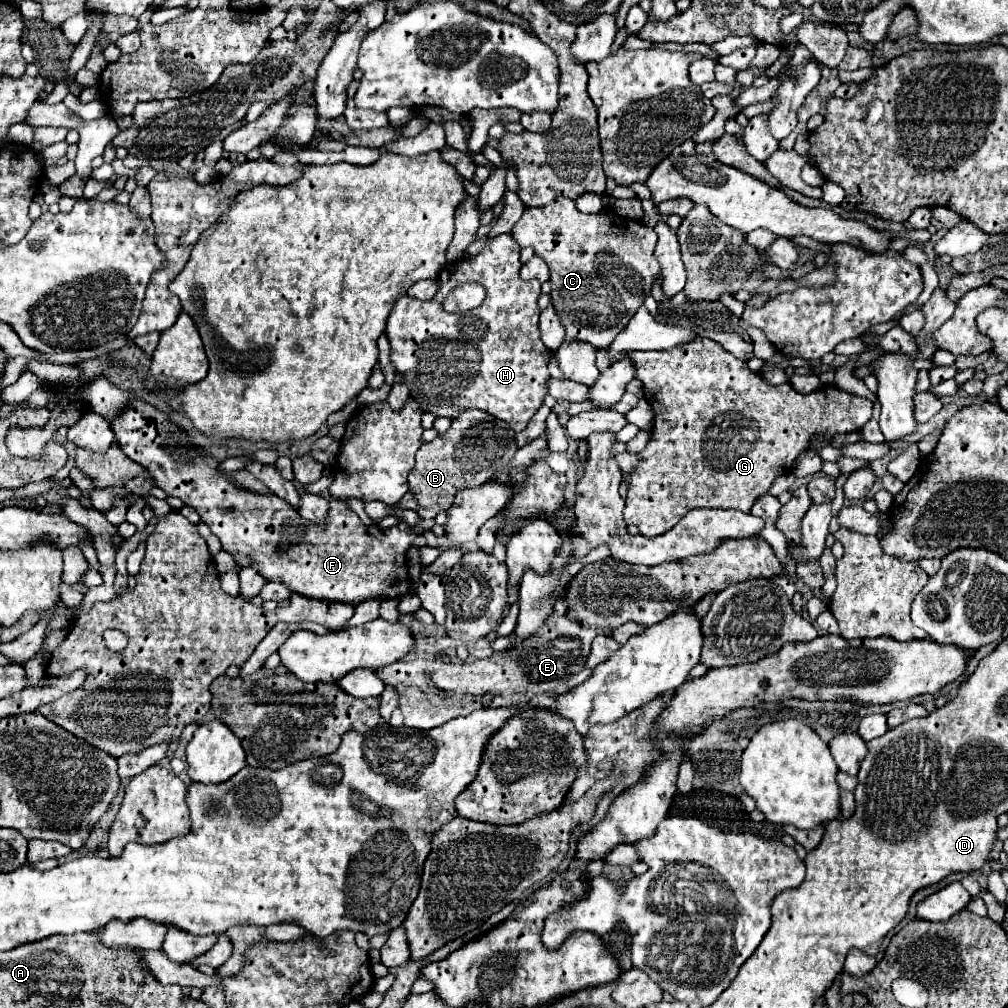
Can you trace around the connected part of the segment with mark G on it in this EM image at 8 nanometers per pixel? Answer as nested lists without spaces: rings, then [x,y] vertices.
[[[708,336],[702,338],[694,338],[694,342],[690,342],[690,346],[674,346],[670,350],[654,350],[654,352],[634,352],[628,354],[632,358],[632,362],[636,364],[636,378],[642,380],[644,384],[644,398],[652,404],[656,418],[654,418],[654,426],[652,426],[652,440],[648,442],[648,446],[642,450],[642,460],[638,470],[632,474],[630,480],[630,488],[628,488],[628,498],[626,498],[626,508],[624,508],[624,522],[628,524],[636,524],[640,534],[652,538],[658,534],[664,534],[666,530],[674,528],[680,518],[694,510],[694,508],[736,508],[742,512],[748,512],[752,508],[752,504],[756,502],[758,496],[766,494],[766,490],[772,486],[772,482],[780,476],[790,472],[792,462],[795,462],[798,454],[803,450],[809,449],[810,436],[816,432],[834,436],[836,432],[852,432],[862,428],[870,418],[872,418],[872,402],[868,398],[860,398],[854,394],[848,394],[836,386],[822,386],[820,390],[812,392],[812,394],[800,394],[794,390],[794,386],[790,382],[784,382],[780,386],[772,386],[768,384],[760,372],[752,372],[748,368],[748,364],[744,360],[738,360],[734,354],[730,354],[728,350],[722,348],[722,344],[714,342]]]

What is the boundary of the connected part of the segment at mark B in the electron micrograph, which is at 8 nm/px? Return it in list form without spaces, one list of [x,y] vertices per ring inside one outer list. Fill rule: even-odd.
[[[464,410],[452,426],[440,434],[436,440],[426,442],[416,452],[416,466],[412,468],[408,482],[410,490],[418,500],[418,514],[422,518],[436,518],[438,512],[448,510],[454,504],[454,496],[468,488],[480,486],[494,478],[498,470],[504,470],[510,464],[510,458],[518,452],[514,442],[516,432],[502,420],[484,414],[482,410]]]

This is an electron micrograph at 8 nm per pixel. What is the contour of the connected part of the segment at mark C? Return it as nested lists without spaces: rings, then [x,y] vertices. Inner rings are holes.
[[[560,198],[546,206],[526,208],[510,234],[520,246],[532,246],[536,256],[540,256],[550,266],[550,298],[554,310],[558,310],[558,318],[562,318],[566,340],[586,342],[596,350],[610,346],[618,330],[622,330],[622,326],[626,326],[626,322],[630,322],[630,318],[642,306],[654,278],[660,274],[660,266],[654,258],[656,236],[650,226],[642,224],[640,220],[624,218],[614,210],[582,214],[576,210],[574,200],[570,198]]]

